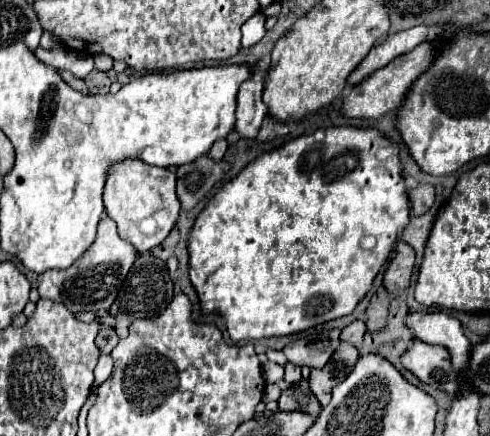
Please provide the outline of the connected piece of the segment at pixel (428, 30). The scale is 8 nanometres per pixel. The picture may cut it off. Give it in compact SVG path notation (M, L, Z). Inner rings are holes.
M416 26L398 34L388 36L382 44L374 46L368 56L358 64L358 68L348 76L348 84L358 84L362 82L366 76L370 76L372 72L376 72L378 68L386 66L388 62L392 62L396 56L410 52L414 46L418 46L424 40L434 38L436 34L440 34L442 30L438 26Z

